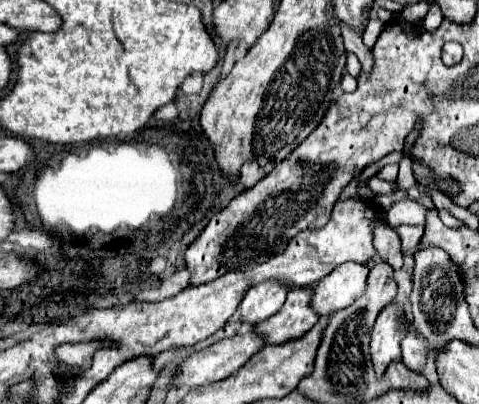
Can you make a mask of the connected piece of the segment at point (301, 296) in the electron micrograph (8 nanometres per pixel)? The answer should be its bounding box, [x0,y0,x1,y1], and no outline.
[253,289,319,345]

